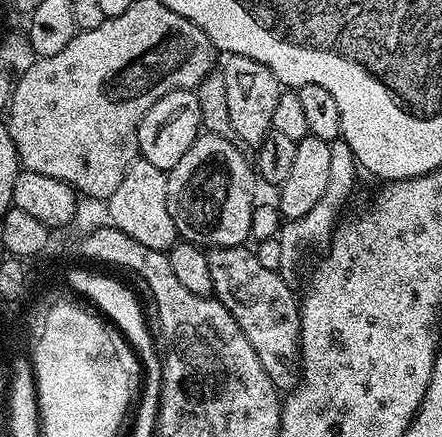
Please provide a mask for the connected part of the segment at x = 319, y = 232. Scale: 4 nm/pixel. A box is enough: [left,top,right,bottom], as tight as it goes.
[277,137,359,277]

